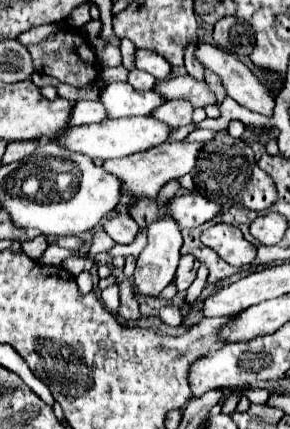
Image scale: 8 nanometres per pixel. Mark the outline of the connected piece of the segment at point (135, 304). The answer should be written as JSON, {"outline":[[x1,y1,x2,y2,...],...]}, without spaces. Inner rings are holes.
{"outline":[[132,282,118,283,120,294,120,306,117,309,117,316,121,316,123,320,139,320,145,318,145,314,141,314,139,310,139,302,135,300,135,290]]}

